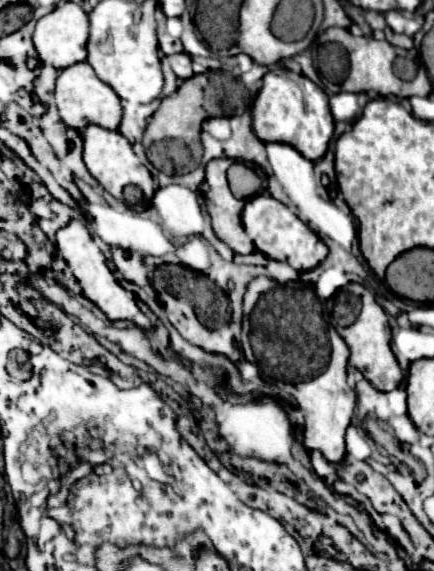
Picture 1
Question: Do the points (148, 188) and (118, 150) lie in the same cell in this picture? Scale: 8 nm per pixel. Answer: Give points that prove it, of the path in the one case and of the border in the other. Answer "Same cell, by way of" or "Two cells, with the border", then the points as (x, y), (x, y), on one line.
Same cell, by way of (129, 170)

